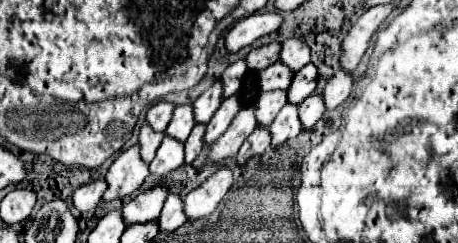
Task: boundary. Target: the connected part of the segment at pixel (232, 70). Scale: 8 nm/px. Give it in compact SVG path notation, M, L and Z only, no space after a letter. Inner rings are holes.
M239 59L235 63L231 63L223 75L219 77L223 81L223 97L229 97L233 93L237 93L241 89L241 81L243 81L243 75L247 71L247 63L245 59Z

